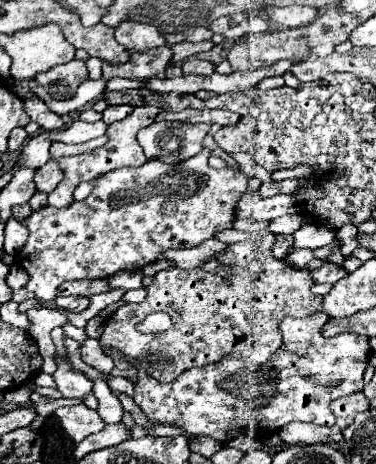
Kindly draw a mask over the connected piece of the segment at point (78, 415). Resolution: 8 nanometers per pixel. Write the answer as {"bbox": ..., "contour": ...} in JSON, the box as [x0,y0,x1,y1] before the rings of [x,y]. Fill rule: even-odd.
{"bbox":[54,404,104,442],"contour":[[[78,404],[78,406],[64,406],[64,408],[58,408],[54,412],[54,418],[58,420],[60,428],[68,434],[68,438],[72,442],[82,442],[86,436],[98,432],[104,422],[102,418],[98,416],[96,410],[90,410],[86,408],[84,404]]]}

